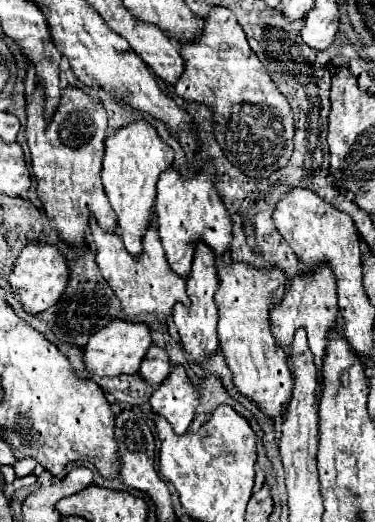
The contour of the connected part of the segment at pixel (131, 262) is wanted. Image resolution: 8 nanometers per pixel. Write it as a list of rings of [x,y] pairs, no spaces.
[[[152,216],[148,230],[142,238],[142,254],[134,256],[126,250],[122,236],[118,230],[114,232],[102,232],[98,224],[90,224],[90,234],[96,246],[96,262],[100,266],[102,276],[108,280],[108,284],[114,288],[116,296],[122,302],[122,308],[126,316],[138,316],[142,312],[152,312],[156,314],[158,322],[166,324],[166,316],[172,310],[172,306],[180,302],[188,302],[186,294],[186,280],[178,276],[176,272],[170,272],[170,264],[166,260],[166,252],[162,248],[162,242],[158,240],[158,218]]]

